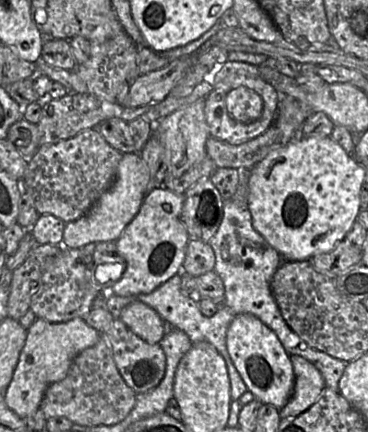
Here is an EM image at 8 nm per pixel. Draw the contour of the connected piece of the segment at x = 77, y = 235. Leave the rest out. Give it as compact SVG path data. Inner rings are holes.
M123 153L113 185L100 196L85 215L65 223L62 244L68 248L82 248L90 242L116 241L139 211L149 190L148 166L141 154Z

